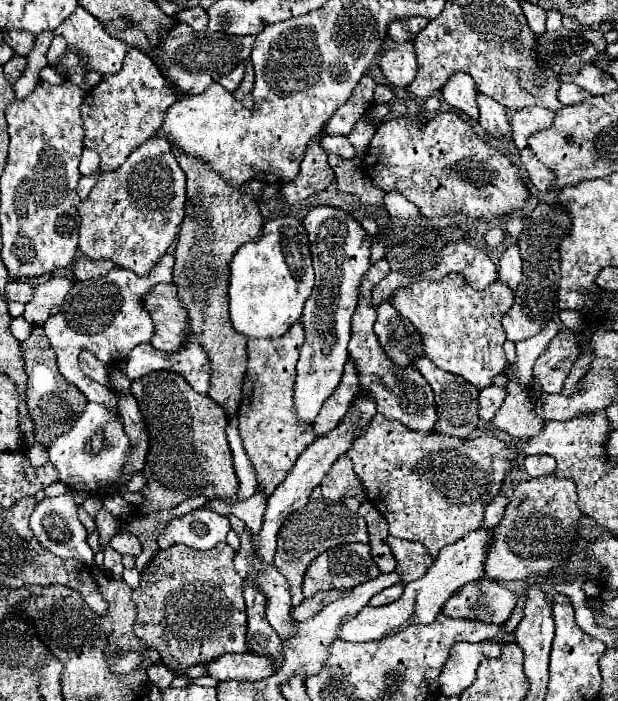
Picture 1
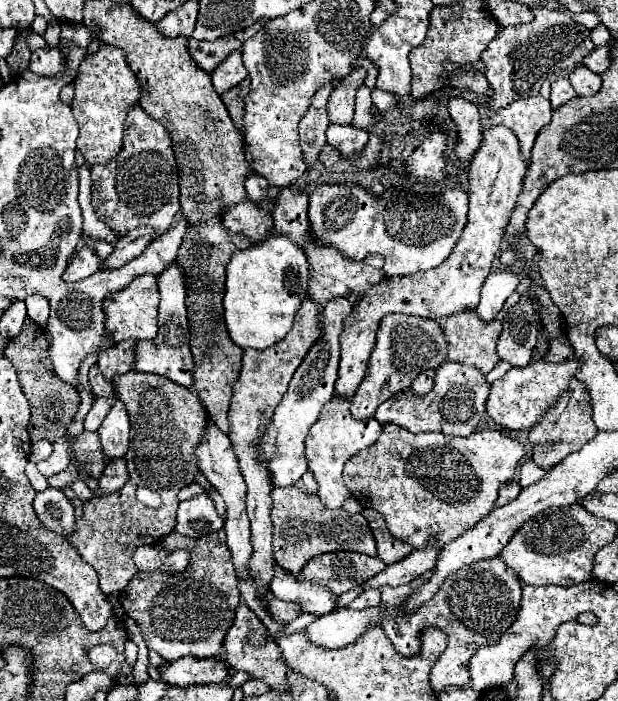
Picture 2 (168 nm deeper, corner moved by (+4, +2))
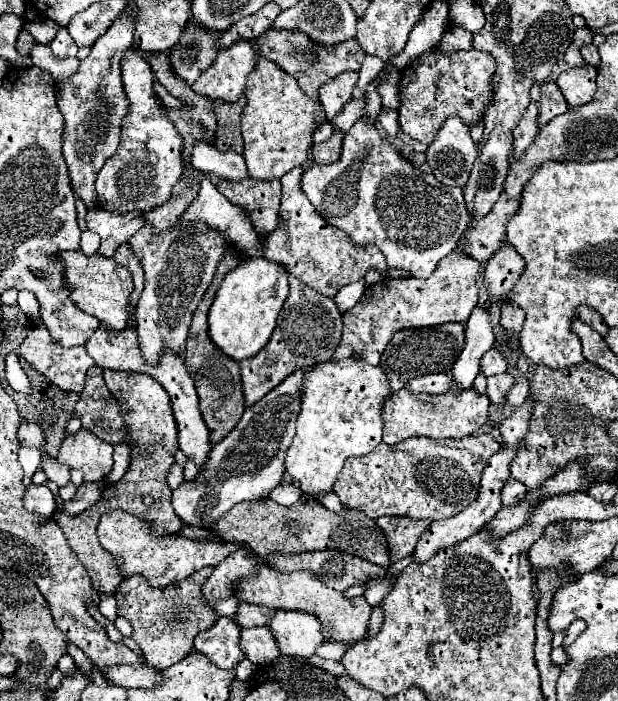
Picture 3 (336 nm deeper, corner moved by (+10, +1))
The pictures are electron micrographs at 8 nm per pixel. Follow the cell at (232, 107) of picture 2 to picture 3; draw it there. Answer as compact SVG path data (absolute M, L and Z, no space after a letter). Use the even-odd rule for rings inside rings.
M244 95L234 103L214 101L214 111L216 111L216 119L218 119L218 135L216 135L216 149L218 151L242 153L240 113L242 113L244 105L246 105Z

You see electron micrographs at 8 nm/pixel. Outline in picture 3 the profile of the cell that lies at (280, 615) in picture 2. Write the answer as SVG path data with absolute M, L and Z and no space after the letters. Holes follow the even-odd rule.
M242 603L238 613L236 613L236 621L242 627L258 627L258 625L268 625L268 621L274 617L276 609L272 607L264 607L264 605L254 605L254 603Z

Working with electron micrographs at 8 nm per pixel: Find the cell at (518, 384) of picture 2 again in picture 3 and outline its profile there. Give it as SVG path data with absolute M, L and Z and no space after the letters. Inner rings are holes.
M508 371L498 373L498 375L490 375L488 377L488 391L486 391L486 395L490 397L490 403L494 407L504 407L508 403L506 395L512 389L512 385L514 385L514 377Z

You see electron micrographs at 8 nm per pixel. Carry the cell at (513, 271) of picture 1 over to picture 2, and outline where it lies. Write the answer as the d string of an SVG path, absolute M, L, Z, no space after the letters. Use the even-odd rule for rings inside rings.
M500 270L500 272L492 272L484 286L482 286L482 300L476 308L480 320L490 322L496 318L496 314L502 310L502 304L506 302L506 298L516 292L520 278L512 272L512 270Z

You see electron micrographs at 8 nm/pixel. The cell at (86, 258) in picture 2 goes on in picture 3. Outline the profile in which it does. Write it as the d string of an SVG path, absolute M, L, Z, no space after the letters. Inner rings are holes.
M90 207L86 213L86 229L100 235L102 243L100 243L98 253L102 257L112 257L114 251L144 225L140 221L140 215L142 213L120 215L120 213L108 213L108 211Z

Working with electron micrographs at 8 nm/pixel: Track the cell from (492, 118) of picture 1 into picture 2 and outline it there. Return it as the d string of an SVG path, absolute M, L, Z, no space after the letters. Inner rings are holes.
M494 126L484 132L480 150L476 152L468 170L468 224L456 242L452 254L436 268L428 272L416 272L410 276L394 276L380 280L374 288L366 290L358 306L352 308L350 316L344 320L344 330L340 334L340 370L336 380L336 392L342 398L352 398L360 382L368 372L370 352L376 342L376 330L384 316L388 314L412 314L420 318L442 318L462 310L478 306L480 288L490 274L496 252L500 250L500 240L504 228L514 210L516 198L522 190L522 180L528 162L522 160L520 144L514 132L504 126Z

